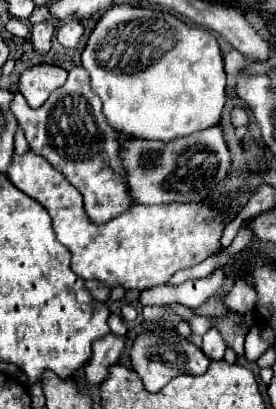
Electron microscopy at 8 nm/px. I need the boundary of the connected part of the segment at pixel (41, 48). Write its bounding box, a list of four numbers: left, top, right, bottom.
[31,22,55,54]

